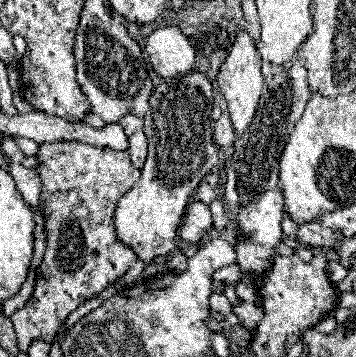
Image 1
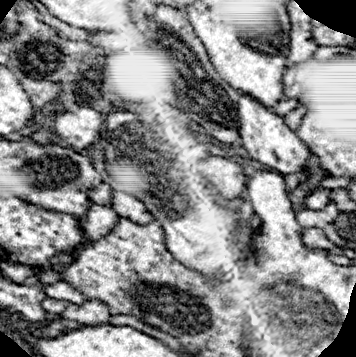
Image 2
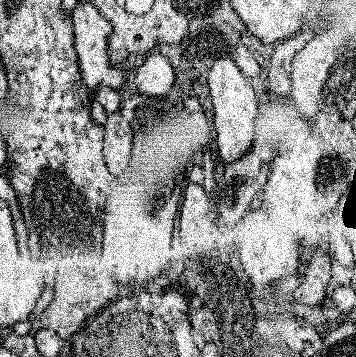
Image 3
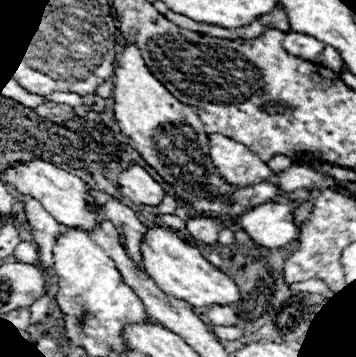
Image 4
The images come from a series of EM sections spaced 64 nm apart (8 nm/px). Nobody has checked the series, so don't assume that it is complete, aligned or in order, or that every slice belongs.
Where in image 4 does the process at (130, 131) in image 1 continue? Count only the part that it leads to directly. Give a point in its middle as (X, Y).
(294, 177)

